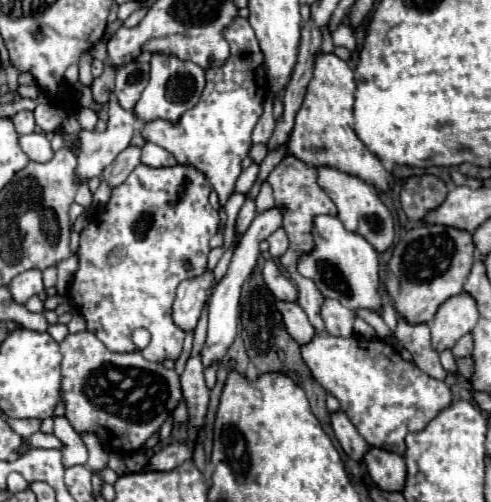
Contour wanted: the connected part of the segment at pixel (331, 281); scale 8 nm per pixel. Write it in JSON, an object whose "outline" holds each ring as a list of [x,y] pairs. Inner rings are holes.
{"outline":[[[317,216],[315,218],[315,248],[299,260],[299,274],[315,280],[325,298],[335,298],[349,310],[373,310],[383,314],[383,300],[379,292],[379,256],[375,248],[363,240],[363,236],[345,230],[339,218]]]}

